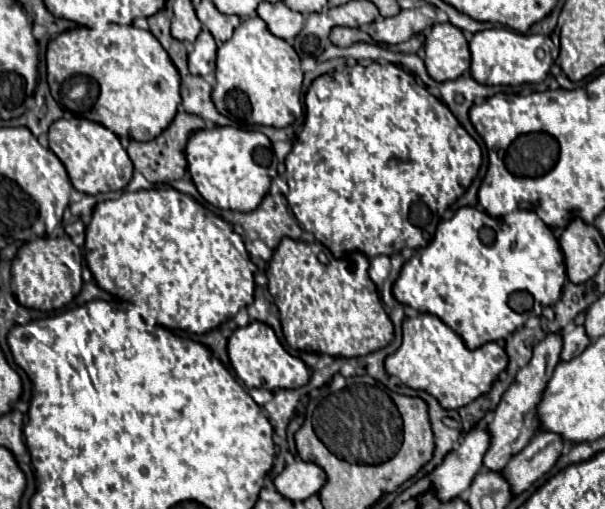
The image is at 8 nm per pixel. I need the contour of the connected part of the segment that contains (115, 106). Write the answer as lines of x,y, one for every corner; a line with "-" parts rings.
99,23
95,27
75,27
71,31
65,31
57,35
49,47
47,47
47,81
51,87
53,97
59,97
61,83
69,79
71,75
89,75
99,83
99,101
93,105
93,119
95,123
101,123
103,127
111,129
119,137
129,137
135,141
151,141
161,131
169,127
173,121
177,107
181,103
179,95
179,71
171,63
167,51
161,47
161,43
149,33
141,31
131,25
113,25
117,23

